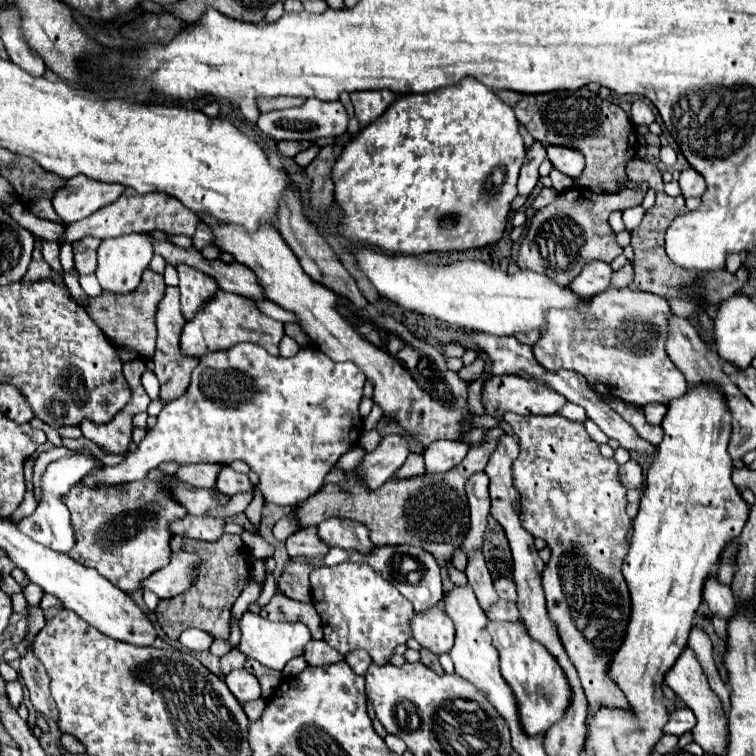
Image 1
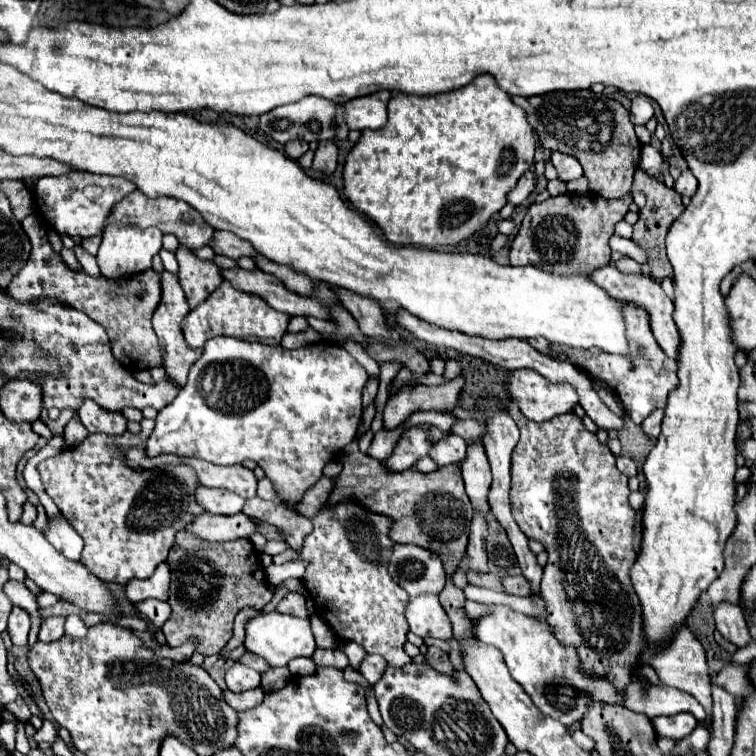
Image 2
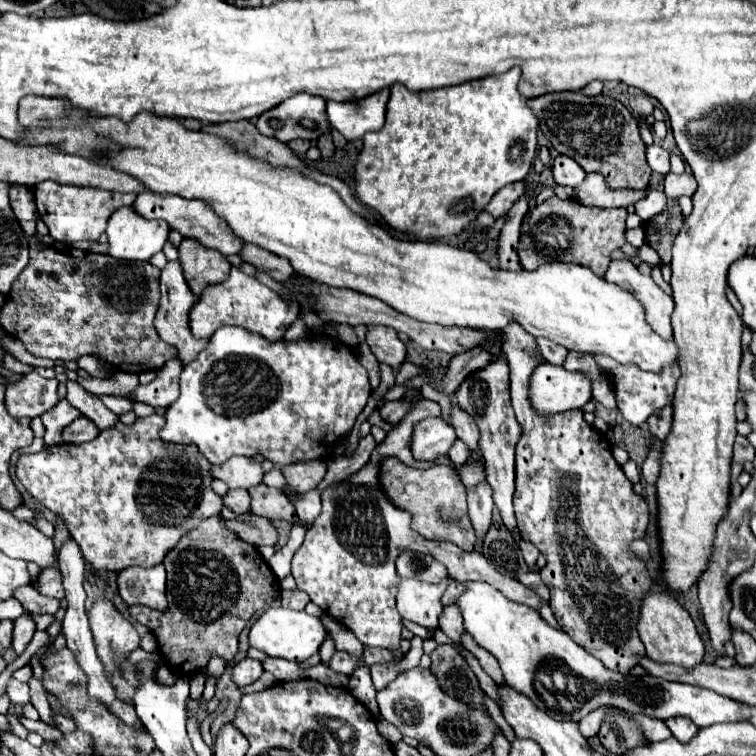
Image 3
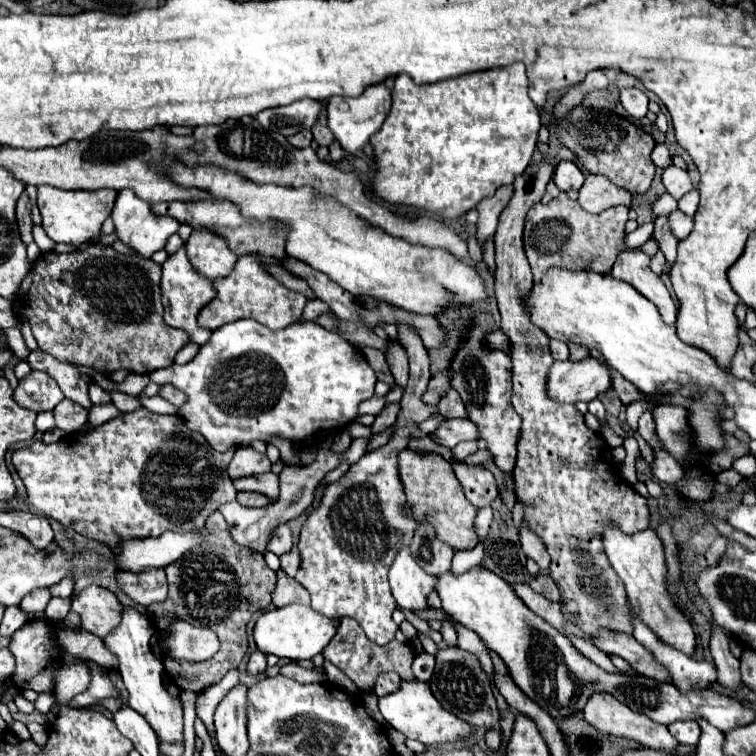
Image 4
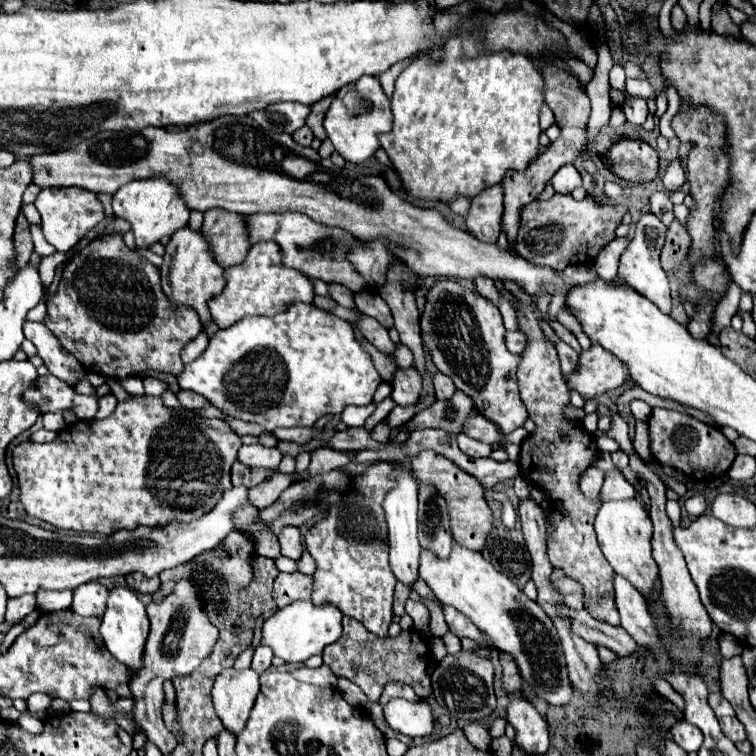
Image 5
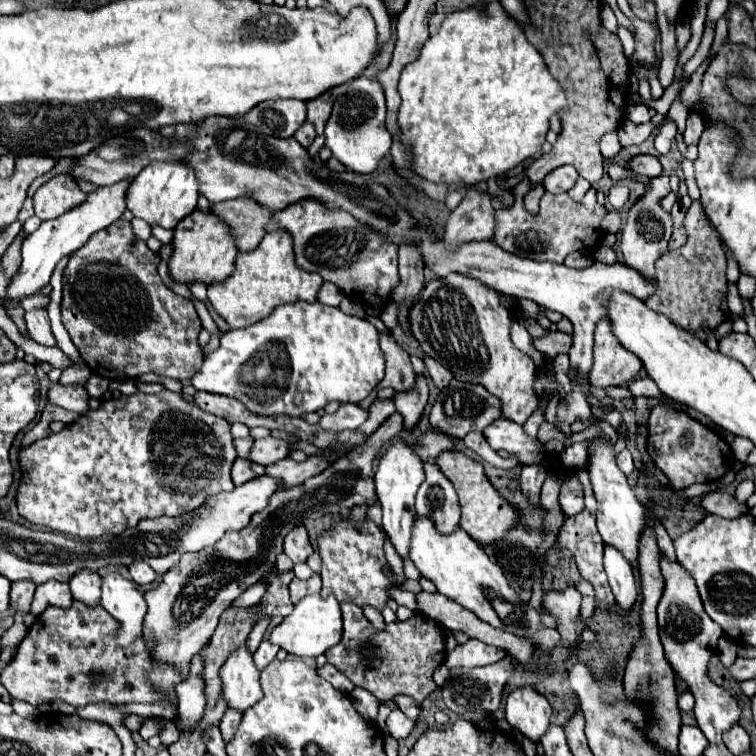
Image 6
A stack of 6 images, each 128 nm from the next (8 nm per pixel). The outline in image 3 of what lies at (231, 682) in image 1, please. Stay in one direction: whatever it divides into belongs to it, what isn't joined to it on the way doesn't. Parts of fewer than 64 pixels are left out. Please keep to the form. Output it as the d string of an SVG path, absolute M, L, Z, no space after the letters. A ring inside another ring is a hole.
M244 658L240 660L238 664L234 664L232 668L232 682L236 686L248 686L252 682L256 682L262 674L262 664L258 660L252 660L252 658Z

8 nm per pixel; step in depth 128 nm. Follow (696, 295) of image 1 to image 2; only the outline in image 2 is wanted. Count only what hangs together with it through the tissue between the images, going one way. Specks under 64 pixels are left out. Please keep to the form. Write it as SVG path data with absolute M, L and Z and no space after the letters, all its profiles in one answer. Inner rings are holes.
M638 168L634 174L636 174L636 178L634 178L632 194L634 192L644 192L646 198L648 198L648 204L640 210L640 218L638 218L636 234L634 234L632 242L636 242L640 248L646 250L646 254L648 254L648 266L650 266L650 278L660 284L664 278L672 278L674 276L672 274L672 264L668 264L668 258L666 258L664 236L668 232L668 224L672 224L684 212L684 204L682 204L682 196L678 192L674 192L674 190L668 190L662 184L662 180L656 178L656 186L654 186L654 178L648 176L648 172L644 172L642 168Z

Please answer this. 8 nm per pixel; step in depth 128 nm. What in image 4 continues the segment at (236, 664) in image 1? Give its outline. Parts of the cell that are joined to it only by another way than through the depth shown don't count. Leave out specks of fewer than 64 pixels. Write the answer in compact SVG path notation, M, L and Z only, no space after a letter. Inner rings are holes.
M290 662L290 664L282 666L282 668L280 668L280 674L282 674L282 676L288 676L288 678L300 682L300 684L312 684L312 682L324 682L324 680L326 680L324 676L320 676L320 674L316 674L316 672L312 672L312 670L306 670L306 668L298 666L296 662Z

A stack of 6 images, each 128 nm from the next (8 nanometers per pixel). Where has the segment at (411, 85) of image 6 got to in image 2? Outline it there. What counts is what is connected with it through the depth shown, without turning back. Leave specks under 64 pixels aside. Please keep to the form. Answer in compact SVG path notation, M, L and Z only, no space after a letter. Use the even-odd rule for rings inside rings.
M476 76L470 84L436 96L392 96L388 122L380 130L364 130L344 162L344 196L350 204L382 228L396 246L434 248L458 244L480 232L504 208L516 180L534 164L534 134L510 96L496 86L492 76Z

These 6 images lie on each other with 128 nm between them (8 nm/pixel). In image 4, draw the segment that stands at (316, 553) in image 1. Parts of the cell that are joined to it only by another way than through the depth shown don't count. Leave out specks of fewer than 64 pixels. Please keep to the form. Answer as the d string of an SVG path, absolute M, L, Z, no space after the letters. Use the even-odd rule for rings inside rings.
M268 472L264 476L252 476L252 478L244 478L244 480L236 480L234 486L236 486L236 490L250 490L250 492L264 494L270 500L278 498L278 476L272 472Z

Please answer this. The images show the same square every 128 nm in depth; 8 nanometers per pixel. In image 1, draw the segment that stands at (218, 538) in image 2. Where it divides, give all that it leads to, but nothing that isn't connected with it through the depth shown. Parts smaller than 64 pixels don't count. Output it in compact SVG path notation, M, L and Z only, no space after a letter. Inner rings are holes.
M184 516L184 520L176 520L170 524L170 534L176 536L188 536L188 538L196 538L196 540L218 540L218 536L222 536L222 528L224 528L224 520L220 518L208 518L208 516Z

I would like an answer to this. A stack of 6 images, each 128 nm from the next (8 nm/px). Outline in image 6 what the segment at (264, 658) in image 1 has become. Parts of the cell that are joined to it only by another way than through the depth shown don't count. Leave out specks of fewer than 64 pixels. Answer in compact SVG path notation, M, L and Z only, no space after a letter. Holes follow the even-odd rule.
M312 594L302 598L290 616L286 616L278 626L272 628L270 642L286 650L288 654L296 658L316 658L324 654L328 648L336 646L336 642L342 638L342 614L340 614L340 604L336 602L334 596L322 598L320 594Z

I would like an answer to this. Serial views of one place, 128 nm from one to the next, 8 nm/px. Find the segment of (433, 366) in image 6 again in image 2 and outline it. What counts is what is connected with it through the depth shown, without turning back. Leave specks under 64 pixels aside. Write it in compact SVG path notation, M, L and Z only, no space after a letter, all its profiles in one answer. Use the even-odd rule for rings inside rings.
M482 444L468 446L466 458L462 462L462 478L466 482L466 494L472 508L480 514L488 514L488 488L490 488L490 468Z

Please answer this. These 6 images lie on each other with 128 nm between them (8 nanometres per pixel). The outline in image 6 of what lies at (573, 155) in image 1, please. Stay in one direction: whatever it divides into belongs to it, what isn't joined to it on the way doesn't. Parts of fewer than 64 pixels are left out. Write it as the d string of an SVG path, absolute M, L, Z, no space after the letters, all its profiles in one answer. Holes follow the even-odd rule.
M560 166L544 178L544 188L552 194L568 192L578 180L578 172L574 166Z

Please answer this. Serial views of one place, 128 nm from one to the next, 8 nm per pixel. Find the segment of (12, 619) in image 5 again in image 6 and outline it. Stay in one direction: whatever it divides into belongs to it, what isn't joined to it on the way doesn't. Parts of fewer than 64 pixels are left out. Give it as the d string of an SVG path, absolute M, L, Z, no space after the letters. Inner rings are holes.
M28 580L12 584L12 590L10 590L10 608L14 612L30 612L34 588L36 588L36 584L28 584Z

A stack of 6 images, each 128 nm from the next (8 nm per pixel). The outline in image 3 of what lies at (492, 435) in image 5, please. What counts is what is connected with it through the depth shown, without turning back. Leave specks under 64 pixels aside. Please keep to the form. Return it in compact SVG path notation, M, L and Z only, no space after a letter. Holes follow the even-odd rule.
M426 418L416 424L412 434L412 456L414 460L436 460L444 456L448 448L454 444L456 432L442 418Z

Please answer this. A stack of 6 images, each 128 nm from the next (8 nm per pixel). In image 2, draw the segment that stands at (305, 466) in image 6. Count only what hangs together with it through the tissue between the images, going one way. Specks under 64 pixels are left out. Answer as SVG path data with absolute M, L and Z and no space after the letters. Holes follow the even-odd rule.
M206 486L196 488L196 502L210 514L238 514L244 506L244 498L236 496L234 492Z

